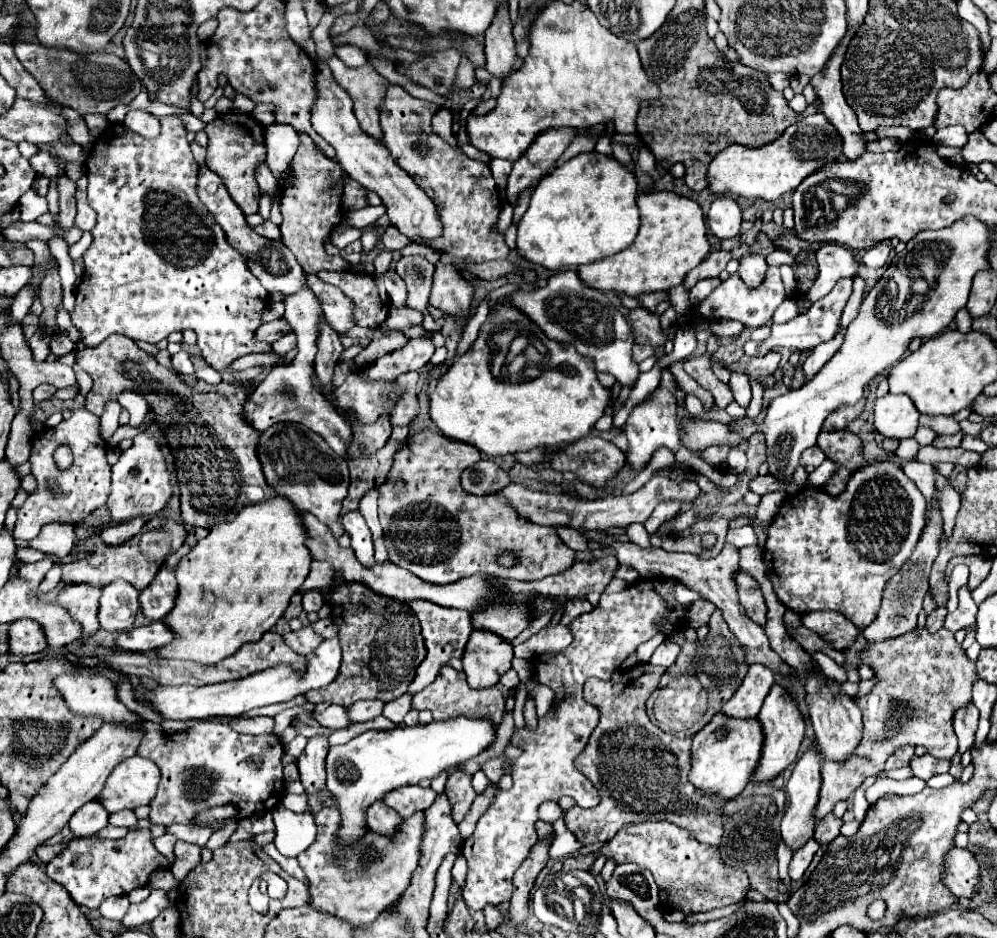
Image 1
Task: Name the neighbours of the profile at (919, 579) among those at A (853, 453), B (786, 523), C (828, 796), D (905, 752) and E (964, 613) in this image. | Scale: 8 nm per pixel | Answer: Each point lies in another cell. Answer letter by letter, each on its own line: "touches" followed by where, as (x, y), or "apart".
A: apart
B: touches (891, 577)
C: touches (892, 638)
D: apart
E: apart

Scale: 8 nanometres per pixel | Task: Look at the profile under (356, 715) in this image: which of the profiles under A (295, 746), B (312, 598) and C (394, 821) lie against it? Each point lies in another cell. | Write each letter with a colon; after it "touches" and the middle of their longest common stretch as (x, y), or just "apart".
A: apart
B: apart
C: apart

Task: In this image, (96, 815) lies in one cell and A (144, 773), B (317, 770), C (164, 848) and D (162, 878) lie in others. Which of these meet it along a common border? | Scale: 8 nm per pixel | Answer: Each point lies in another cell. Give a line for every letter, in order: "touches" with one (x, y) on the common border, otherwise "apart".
A: touches (102, 806)
B: apart
C: apart
D: apart

